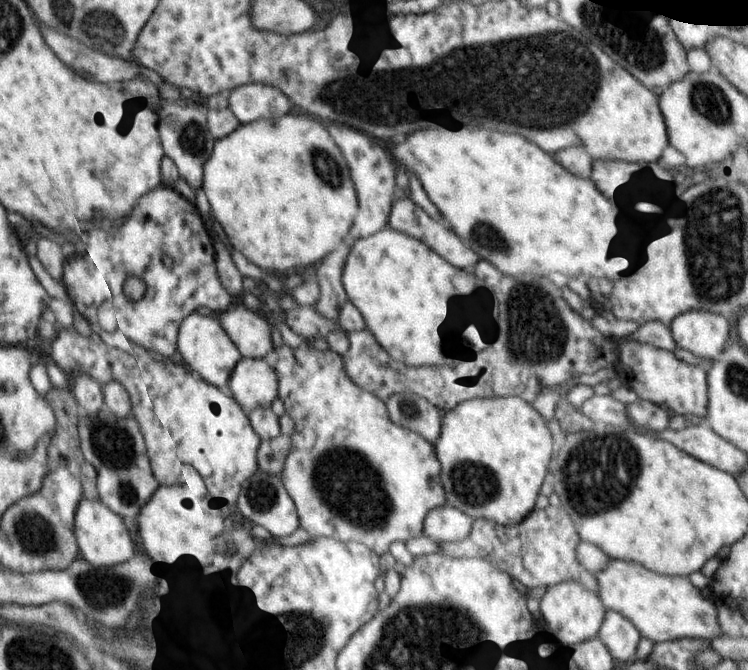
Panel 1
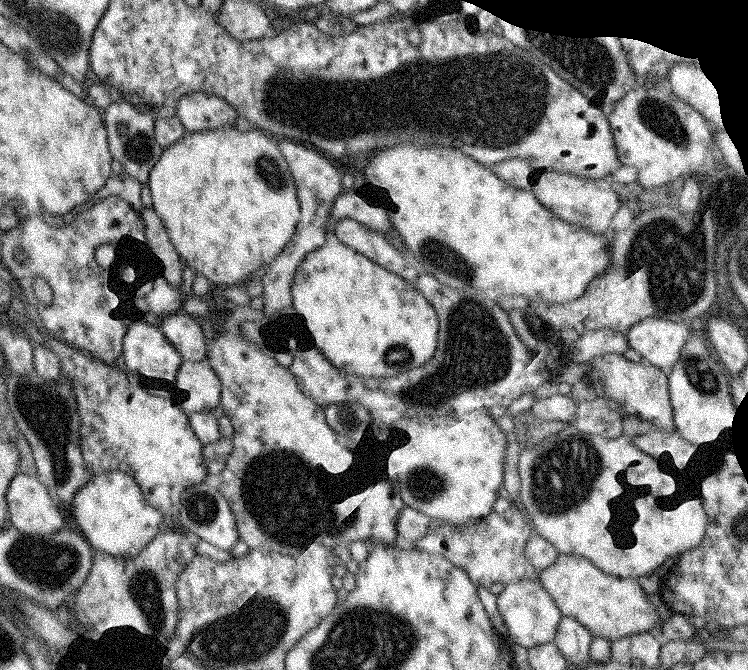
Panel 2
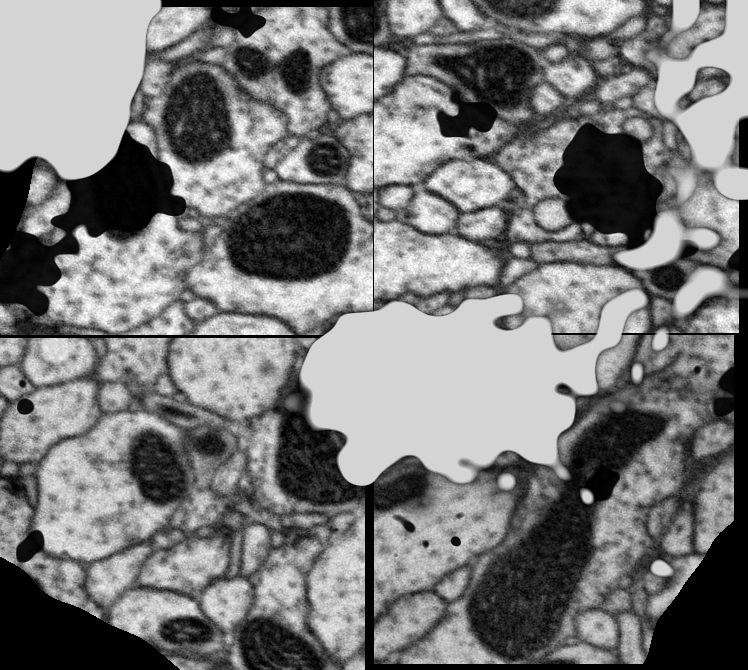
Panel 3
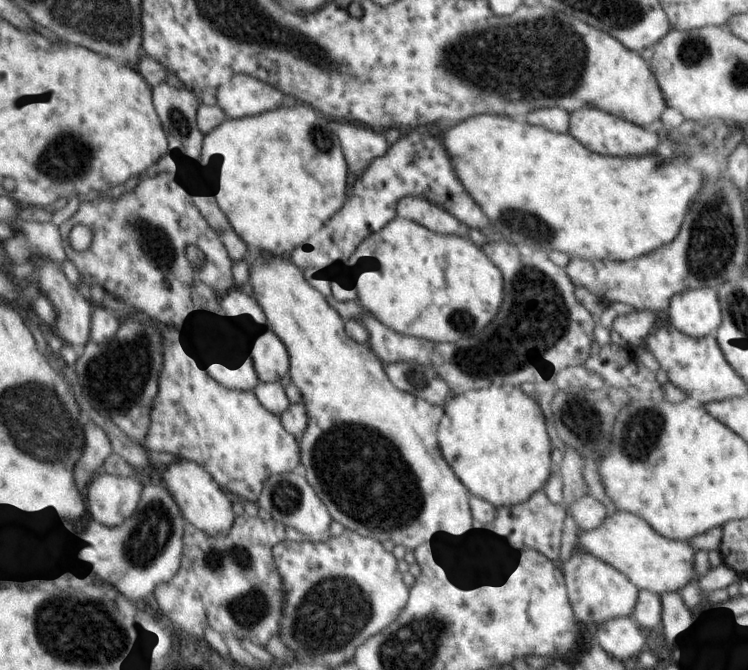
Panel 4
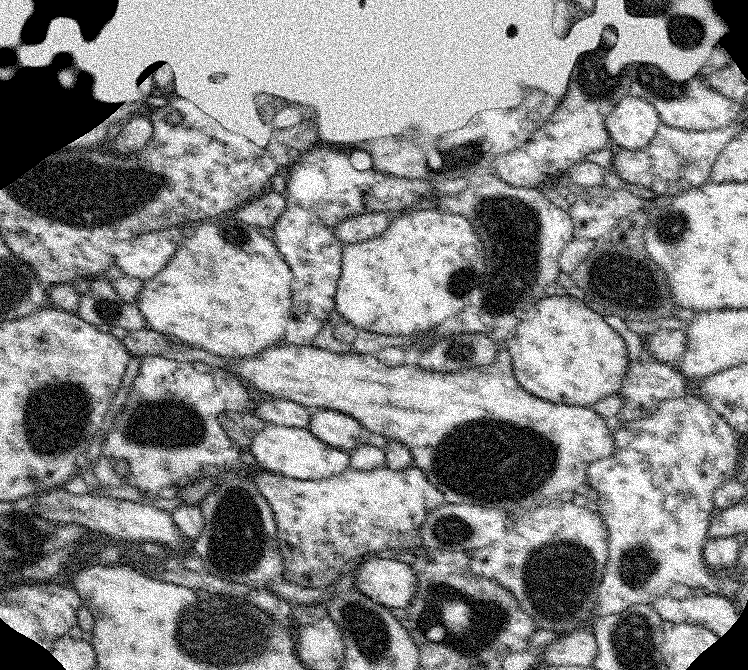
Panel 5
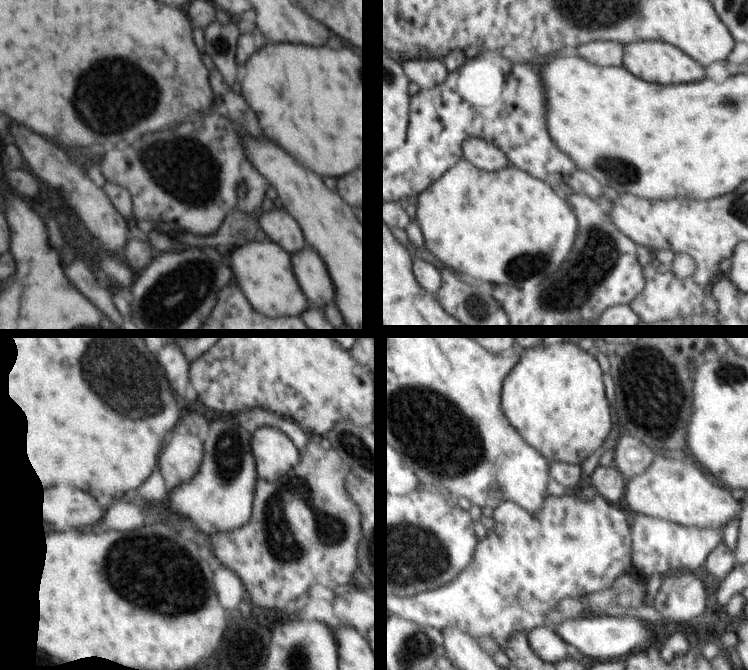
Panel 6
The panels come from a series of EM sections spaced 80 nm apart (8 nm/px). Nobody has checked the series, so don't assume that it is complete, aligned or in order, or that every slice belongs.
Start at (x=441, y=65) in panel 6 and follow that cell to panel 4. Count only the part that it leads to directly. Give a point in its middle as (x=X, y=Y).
(x=361, y=145)

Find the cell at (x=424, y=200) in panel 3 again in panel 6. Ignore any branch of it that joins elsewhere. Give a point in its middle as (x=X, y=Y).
(x=309, y=269)

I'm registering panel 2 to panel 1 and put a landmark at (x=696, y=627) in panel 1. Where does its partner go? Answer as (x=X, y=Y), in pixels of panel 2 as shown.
(x=647, y=631)

